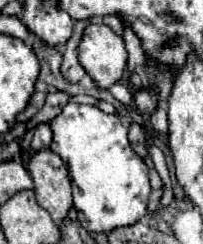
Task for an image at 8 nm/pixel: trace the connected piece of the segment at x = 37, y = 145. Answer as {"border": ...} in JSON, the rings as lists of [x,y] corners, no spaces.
{"border":[[[39,124],[33,132],[31,148],[35,152],[39,152],[39,150],[47,150],[49,146],[51,146],[51,128],[49,128],[49,124]]]}

